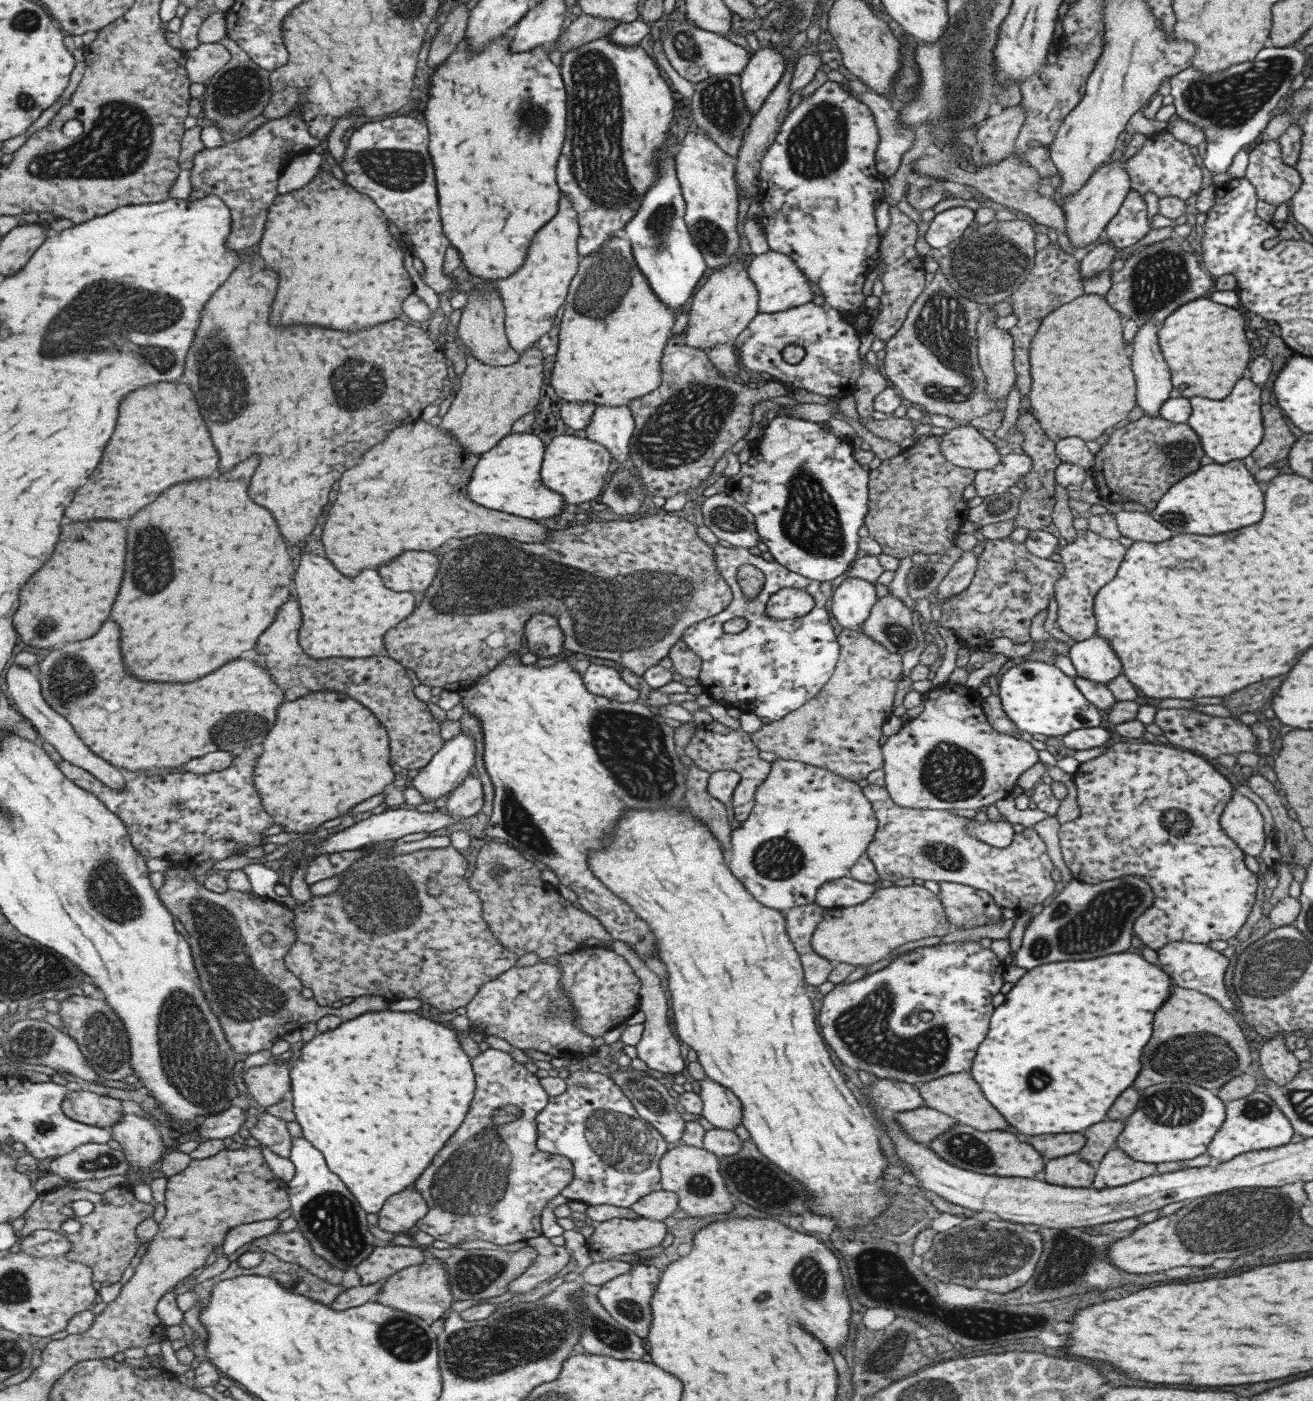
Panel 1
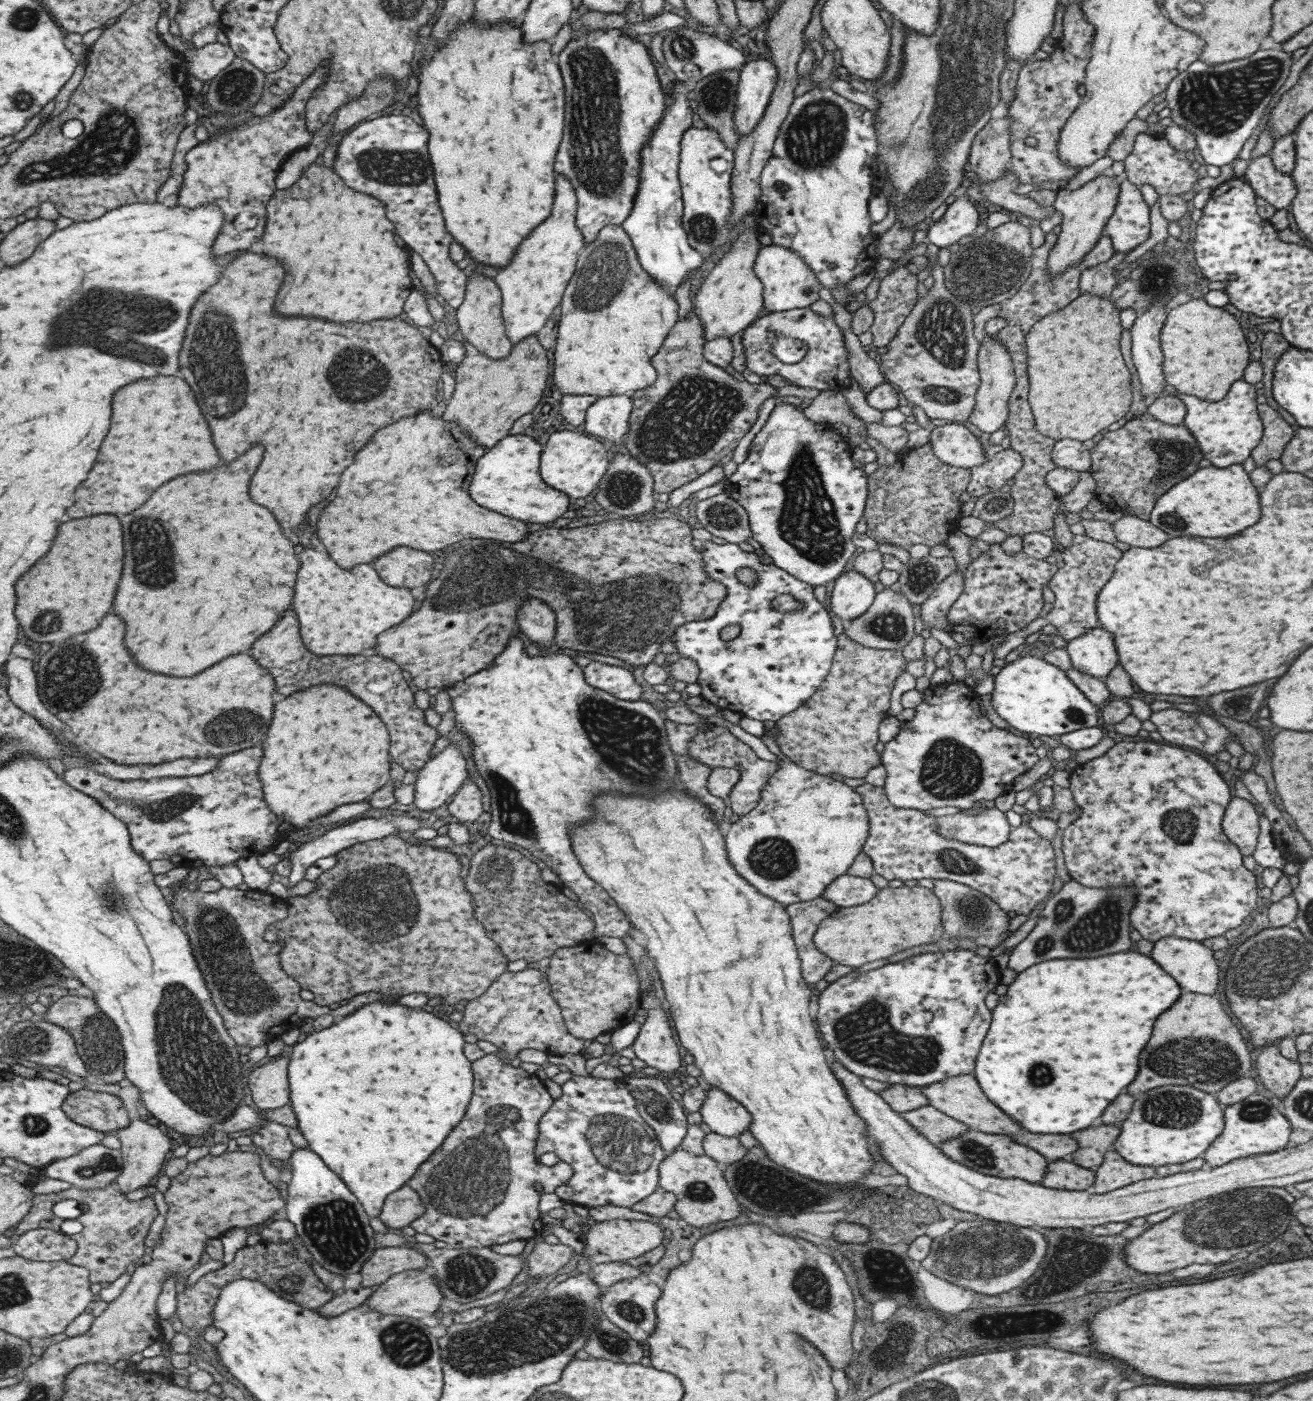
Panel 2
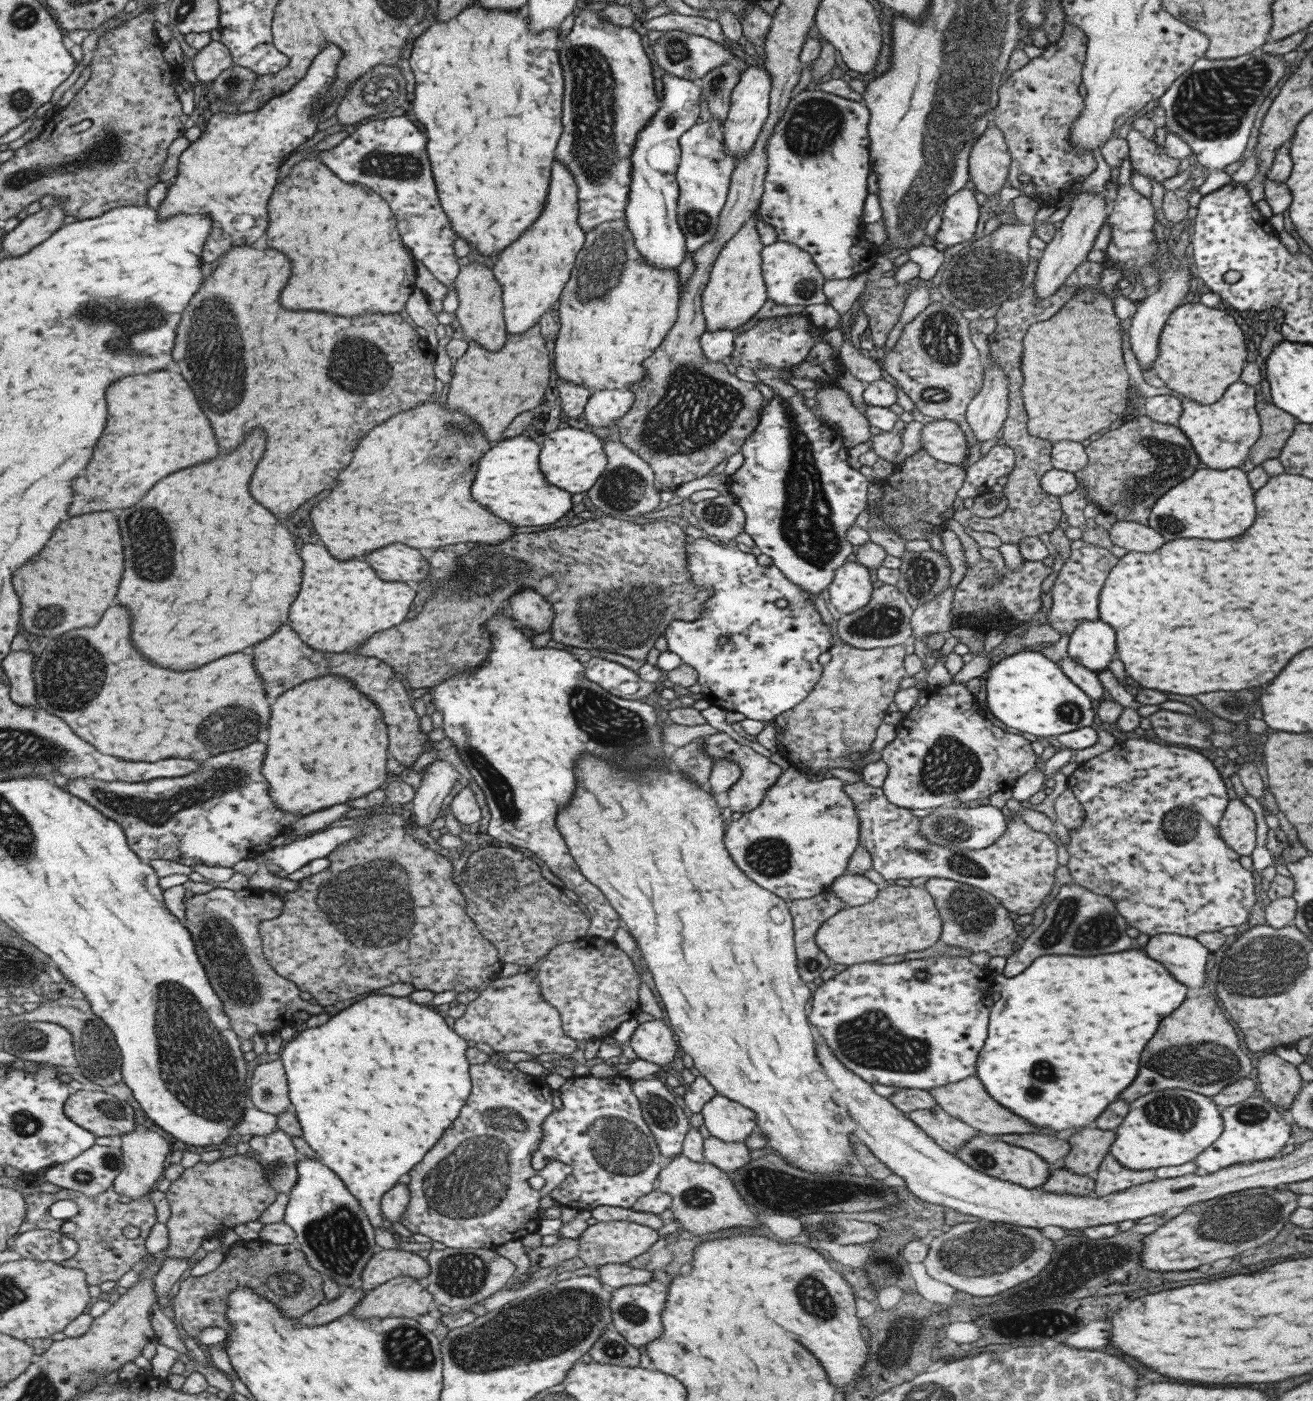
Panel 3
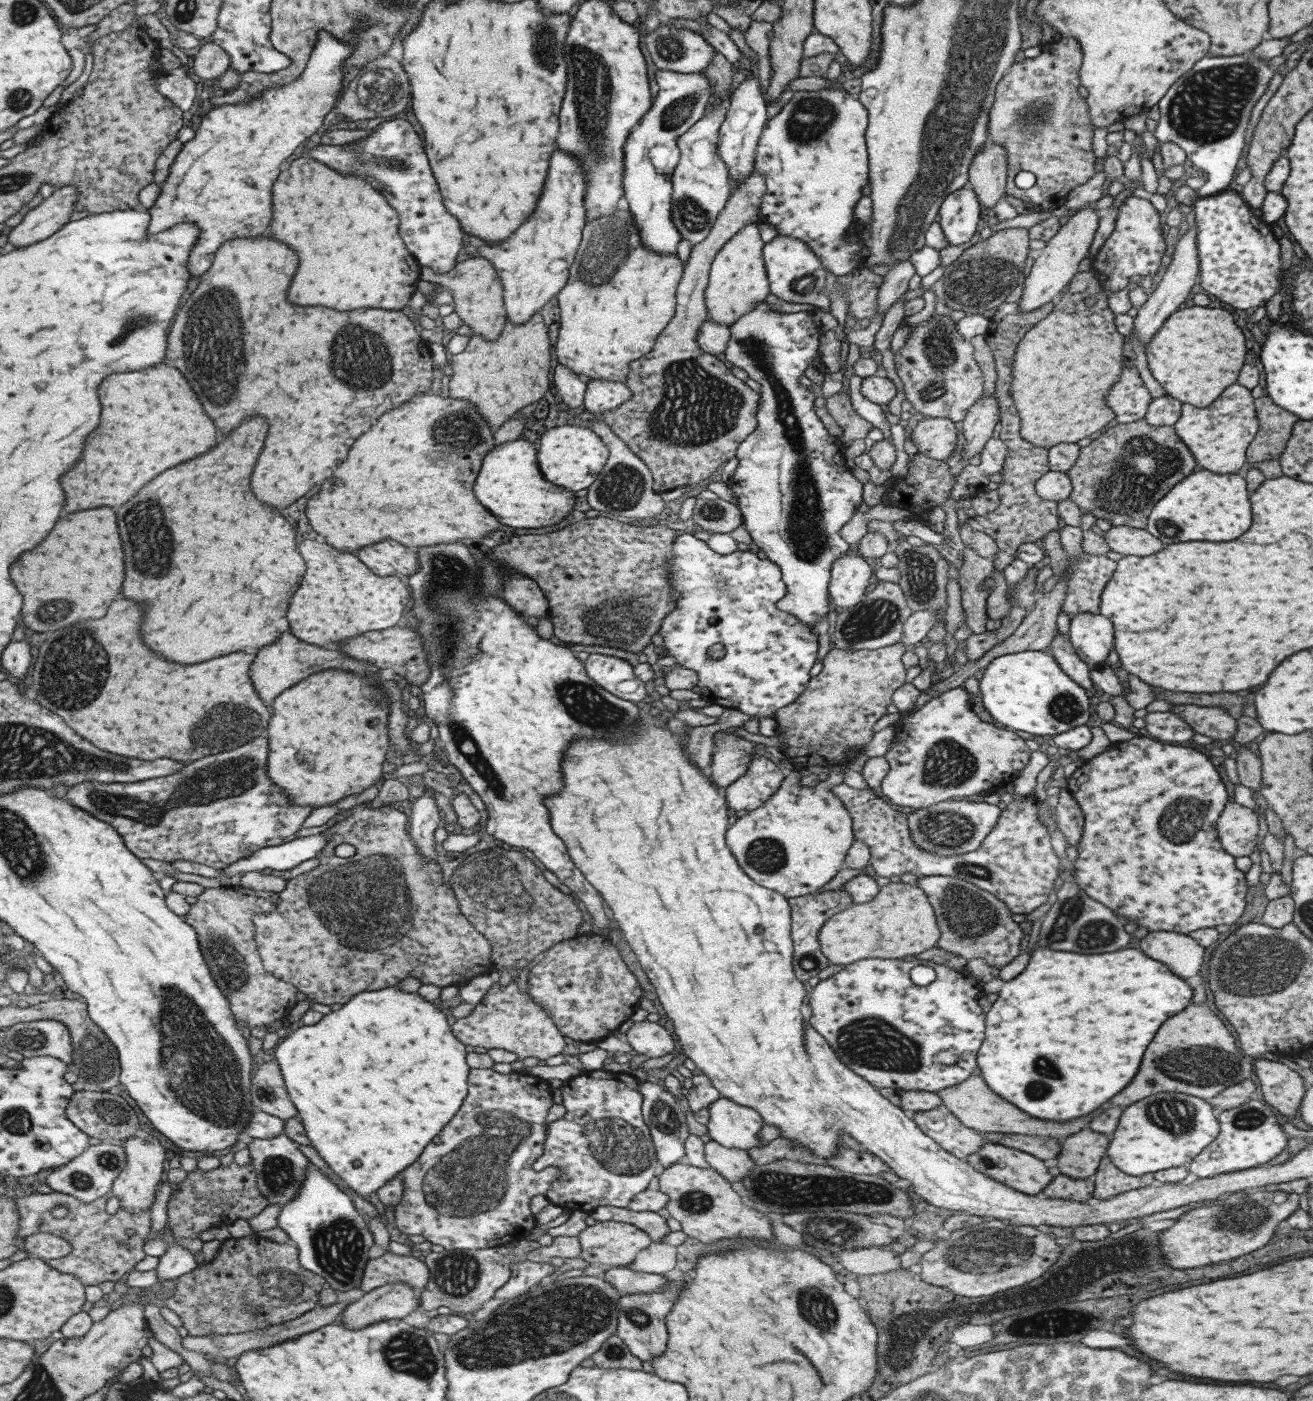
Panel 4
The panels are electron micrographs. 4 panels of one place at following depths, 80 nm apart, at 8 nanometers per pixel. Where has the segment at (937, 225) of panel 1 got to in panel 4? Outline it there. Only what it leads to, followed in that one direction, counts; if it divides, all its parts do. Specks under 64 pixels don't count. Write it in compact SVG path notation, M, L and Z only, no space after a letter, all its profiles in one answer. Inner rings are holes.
M962 187L942 200L937 221L949 245L962 246L973 236L980 216L981 206L976 194Z

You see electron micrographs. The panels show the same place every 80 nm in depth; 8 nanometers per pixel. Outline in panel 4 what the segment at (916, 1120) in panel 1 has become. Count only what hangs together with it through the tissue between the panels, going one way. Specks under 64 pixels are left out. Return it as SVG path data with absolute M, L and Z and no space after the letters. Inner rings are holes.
M942 1104L931 1110L910 1113L910 1117L923 1134L961 1161L985 1142L980 1133L963 1126Z

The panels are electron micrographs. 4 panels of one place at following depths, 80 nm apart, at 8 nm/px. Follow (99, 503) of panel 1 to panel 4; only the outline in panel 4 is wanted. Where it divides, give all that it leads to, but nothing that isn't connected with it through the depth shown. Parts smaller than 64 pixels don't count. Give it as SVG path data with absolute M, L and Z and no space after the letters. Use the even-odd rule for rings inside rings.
M165 362L163 366L153 366L151 370L111 374L111 378L103 382L103 390L99 390L99 394L103 394L103 426L99 426L99 430L87 438L83 462L79 462L79 466L75 466L75 470L63 478L63 486L67 486L67 512L91 510L99 506L123 506L161 472L193 460L217 444L217 426L203 410L197 392L177 368Z

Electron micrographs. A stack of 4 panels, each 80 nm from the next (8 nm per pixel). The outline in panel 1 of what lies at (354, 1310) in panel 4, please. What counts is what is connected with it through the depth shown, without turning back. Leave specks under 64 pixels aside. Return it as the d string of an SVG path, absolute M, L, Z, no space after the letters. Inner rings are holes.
M427 1257L424 1263L409 1266L391 1274L391 1277L387 1278L387 1282L381 1285L381 1290L373 1302L412 1314L423 1320L434 1321L450 1308L449 1303L453 1300L443 1261L439 1261L438 1258Z

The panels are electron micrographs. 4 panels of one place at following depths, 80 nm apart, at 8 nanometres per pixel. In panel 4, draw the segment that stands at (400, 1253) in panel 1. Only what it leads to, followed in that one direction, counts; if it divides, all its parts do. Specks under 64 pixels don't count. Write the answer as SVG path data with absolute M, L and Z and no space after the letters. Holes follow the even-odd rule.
M390 1251L373 1256L363 1270L363 1293L378 1289L388 1283L405 1283L415 1291L415 1297L421 1295L429 1278L429 1268L411 1255L397 1255Z

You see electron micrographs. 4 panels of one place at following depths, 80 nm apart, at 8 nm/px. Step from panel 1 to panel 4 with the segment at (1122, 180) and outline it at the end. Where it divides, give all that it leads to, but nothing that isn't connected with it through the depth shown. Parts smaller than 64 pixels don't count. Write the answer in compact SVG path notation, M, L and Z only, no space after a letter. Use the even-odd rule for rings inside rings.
M1093 204L1079 209L1074 215L1069 216L1069 220L1059 227L1059 230L1046 242L1041 254L1031 264L1029 274L1021 277L1023 284L1019 301L1019 311L1029 313L1039 307L1049 303L1061 288L1068 284L1073 275L1078 272L1079 263L1089 256L1088 248L1093 240L1098 220Z

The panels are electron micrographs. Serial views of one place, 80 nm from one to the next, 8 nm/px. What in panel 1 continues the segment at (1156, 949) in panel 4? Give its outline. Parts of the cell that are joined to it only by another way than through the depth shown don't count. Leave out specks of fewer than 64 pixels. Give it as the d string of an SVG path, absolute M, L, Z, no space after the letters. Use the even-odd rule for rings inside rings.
M1183 941L1166 942L1156 952L1159 968L1167 972L1177 986L1206 994L1209 998L1216 1000L1228 1013L1237 1012L1233 1007L1233 1001L1223 987L1223 974L1228 964L1228 953L1212 950L1204 944Z

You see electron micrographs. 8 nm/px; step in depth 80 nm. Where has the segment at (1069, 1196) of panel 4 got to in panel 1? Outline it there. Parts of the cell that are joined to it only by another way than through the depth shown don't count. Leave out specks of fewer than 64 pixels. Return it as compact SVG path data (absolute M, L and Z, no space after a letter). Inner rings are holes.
M1073 1153L1049 1159L1043 1167L1043 1180L1055 1186L1089 1188L1092 1186L1095 1171L1094 1164Z

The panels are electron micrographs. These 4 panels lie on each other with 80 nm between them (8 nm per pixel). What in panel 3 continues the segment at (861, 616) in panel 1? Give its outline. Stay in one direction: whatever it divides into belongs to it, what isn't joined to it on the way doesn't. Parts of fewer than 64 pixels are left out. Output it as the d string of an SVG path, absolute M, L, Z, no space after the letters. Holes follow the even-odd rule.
M854 557L834 570L833 580L827 586L829 602L841 615L857 611L869 602L872 593L869 569Z

